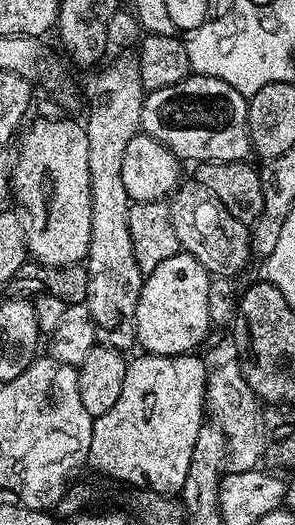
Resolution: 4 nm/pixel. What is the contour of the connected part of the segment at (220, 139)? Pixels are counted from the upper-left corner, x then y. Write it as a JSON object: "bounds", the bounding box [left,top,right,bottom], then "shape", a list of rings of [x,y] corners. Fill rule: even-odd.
{"bounds":[141,75,252,162],"shape":[[[191,75],[180,83],[172,83],[172,87],[149,90],[144,99],[141,132],[155,137],[183,162],[245,161],[252,153],[248,131],[248,98],[240,95],[236,87],[228,87],[228,83],[215,77]]]}

